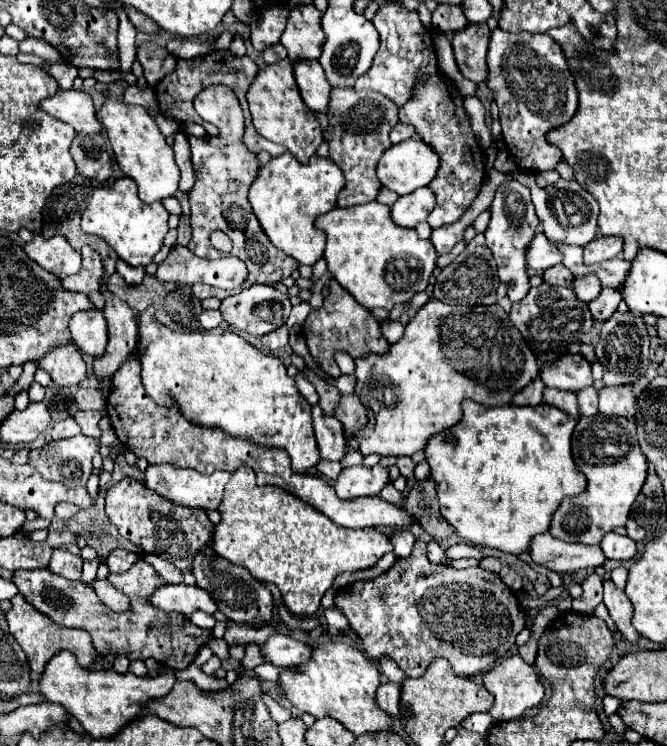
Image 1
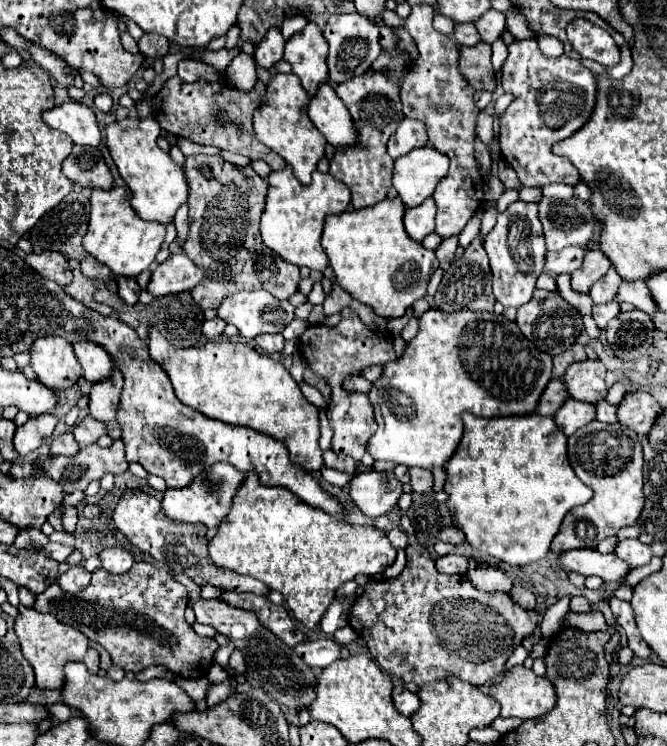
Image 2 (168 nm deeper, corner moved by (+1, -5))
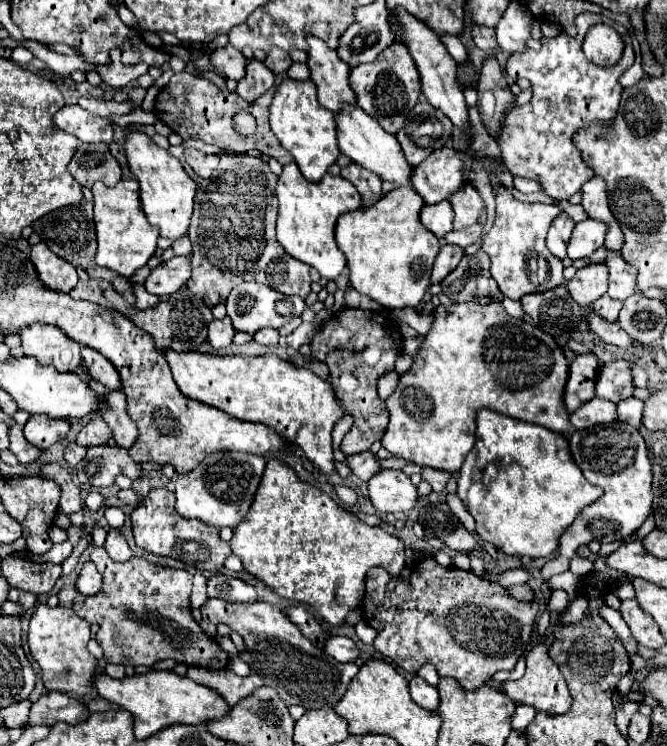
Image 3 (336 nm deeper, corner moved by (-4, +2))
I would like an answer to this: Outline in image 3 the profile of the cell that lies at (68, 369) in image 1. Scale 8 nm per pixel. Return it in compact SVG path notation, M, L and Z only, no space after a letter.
M31 325L21 333L23 351L41 365L53 365L57 371L75 371L81 365L81 345L55 325Z

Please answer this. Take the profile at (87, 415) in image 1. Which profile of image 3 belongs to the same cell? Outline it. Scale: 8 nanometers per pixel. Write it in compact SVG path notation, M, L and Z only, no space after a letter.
M93 417L77 435L77 443L91 447L91 445L103 445L111 439L111 429L101 417Z

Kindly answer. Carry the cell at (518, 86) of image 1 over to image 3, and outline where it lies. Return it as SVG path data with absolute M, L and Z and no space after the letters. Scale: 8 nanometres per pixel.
M565 33L553 39L543 37L539 51L527 49L521 53L513 53L505 65L505 71L509 77L515 77L515 79L527 77L531 81L533 97L527 105L513 109L505 119L505 127L499 135L499 147L501 147L505 167L513 175L521 175L541 183L543 193L547 193L553 199L569 199L571 195L575 195L581 189L581 185L593 177L593 171L583 163L577 147L573 147L571 135L593 121L607 121L617 115L617 107L619 107L621 91L623 91L617 79L631 63L633 63L633 47L629 37L627 37L627 51L623 51L621 59L613 67L599 67L595 63L585 61L585 55L581 51L581 41Z

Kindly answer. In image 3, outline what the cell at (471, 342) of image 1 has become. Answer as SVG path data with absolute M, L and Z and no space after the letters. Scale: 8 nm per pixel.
M471 301L453 303L449 307L437 305L431 317L431 329L427 331L427 335L421 337L421 349L413 357L411 369L399 375L395 391L385 399L389 425L383 433L381 445L391 455L417 463L421 467L457 473L473 447L475 413L479 409L491 409L519 421L549 427L559 433L573 431L567 419L567 411L561 405L561 389L565 387L569 363L563 355L563 349L549 333L537 329L525 319L515 319L507 315L501 303L481 305Z

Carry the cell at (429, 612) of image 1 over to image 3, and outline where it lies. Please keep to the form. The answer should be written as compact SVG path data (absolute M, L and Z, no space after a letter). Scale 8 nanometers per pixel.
M423 553L407 579L393 577L383 567L367 573L363 619L377 631L375 649L397 667L417 673L419 667L431 663L439 677L453 677L473 691L495 671L515 667L531 639L537 609L535 601L519 601L501 585L455 565L441 567L431 553Z

